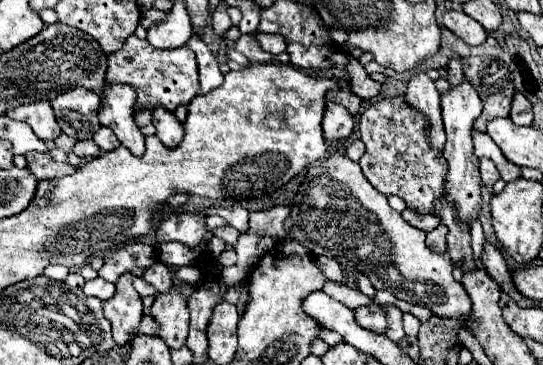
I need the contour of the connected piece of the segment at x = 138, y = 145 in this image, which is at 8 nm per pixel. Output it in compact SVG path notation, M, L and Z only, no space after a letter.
M105 84L105 104L99 110L99 122L113 130L129 152L141 156L145 138L135 124L135 90L127 84Z

